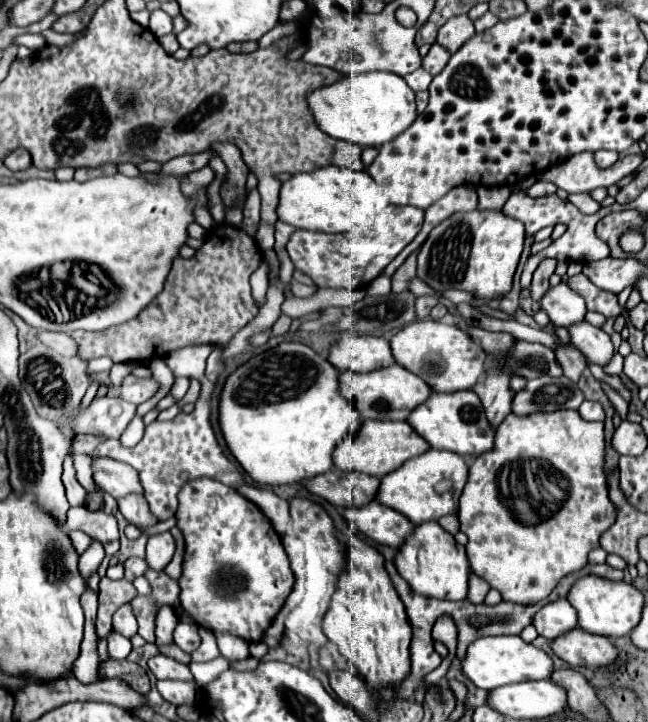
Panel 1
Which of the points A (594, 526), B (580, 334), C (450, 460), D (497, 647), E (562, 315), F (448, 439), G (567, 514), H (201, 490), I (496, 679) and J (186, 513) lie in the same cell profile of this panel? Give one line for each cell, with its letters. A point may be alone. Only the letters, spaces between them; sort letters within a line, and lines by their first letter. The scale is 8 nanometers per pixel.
A G
B
C
D I
E
F
H J

